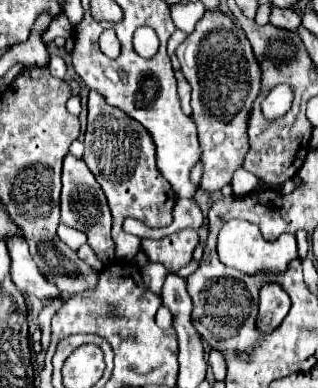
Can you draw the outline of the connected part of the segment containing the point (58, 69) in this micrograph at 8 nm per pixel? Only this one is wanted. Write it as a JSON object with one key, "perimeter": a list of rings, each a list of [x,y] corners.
{"perimeter":[[[53,56],[51,62],[49,62],[49,72],[51,72],[51,76],[55,76],[55,78],[63,78],[63,76],[65,76],[65,70],[67,70],[65,60],[59,58],[59,56]]]}

